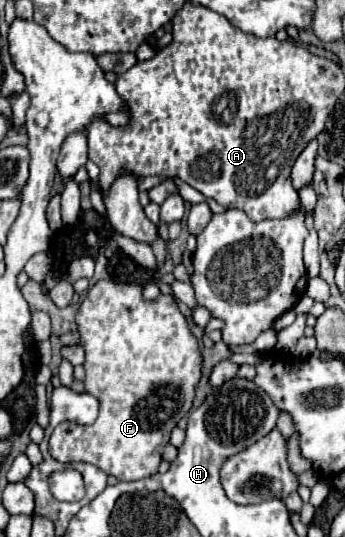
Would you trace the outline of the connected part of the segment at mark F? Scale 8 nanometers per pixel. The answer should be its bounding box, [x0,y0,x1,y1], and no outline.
[50,280,202,480]

